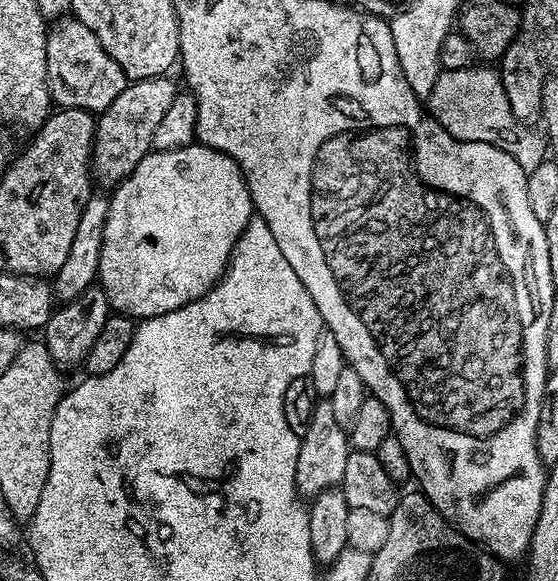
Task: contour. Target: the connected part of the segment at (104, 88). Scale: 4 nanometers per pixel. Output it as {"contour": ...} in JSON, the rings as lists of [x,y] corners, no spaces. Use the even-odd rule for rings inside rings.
{"contour":[[[61,16],[53,25],[56,26],[47,30],[46,43],[46,75],[53,102],[61,109],[86,109],[93,115],[103,113],[130,83],[122,67],[106,55],[102,43],[98,43],[98,35],[76,16]]]}

